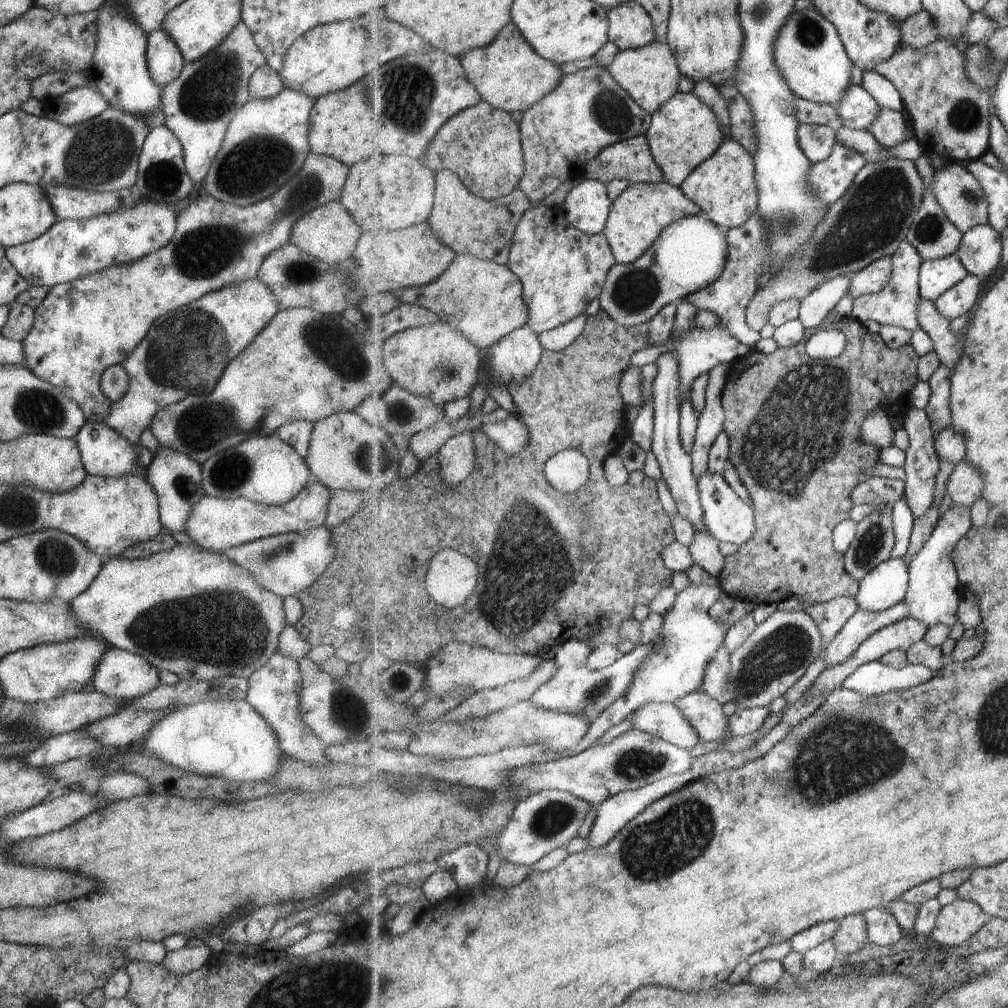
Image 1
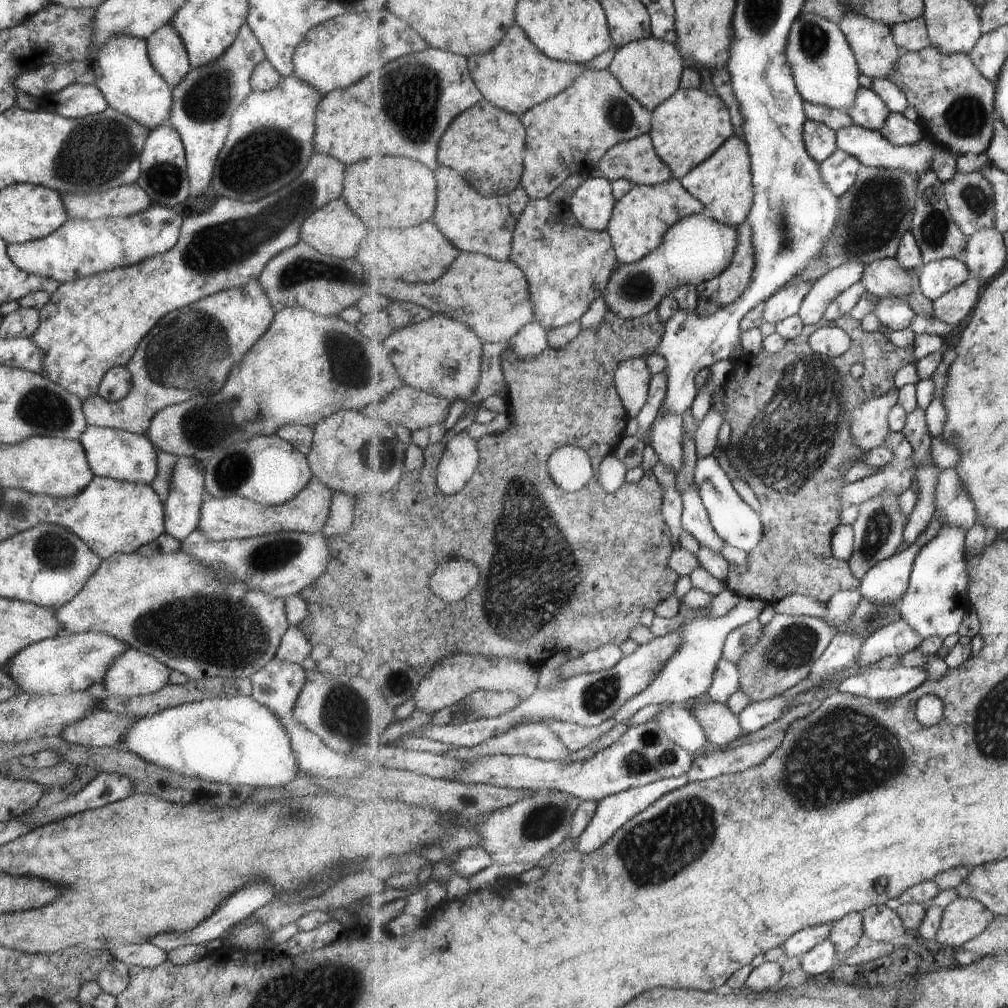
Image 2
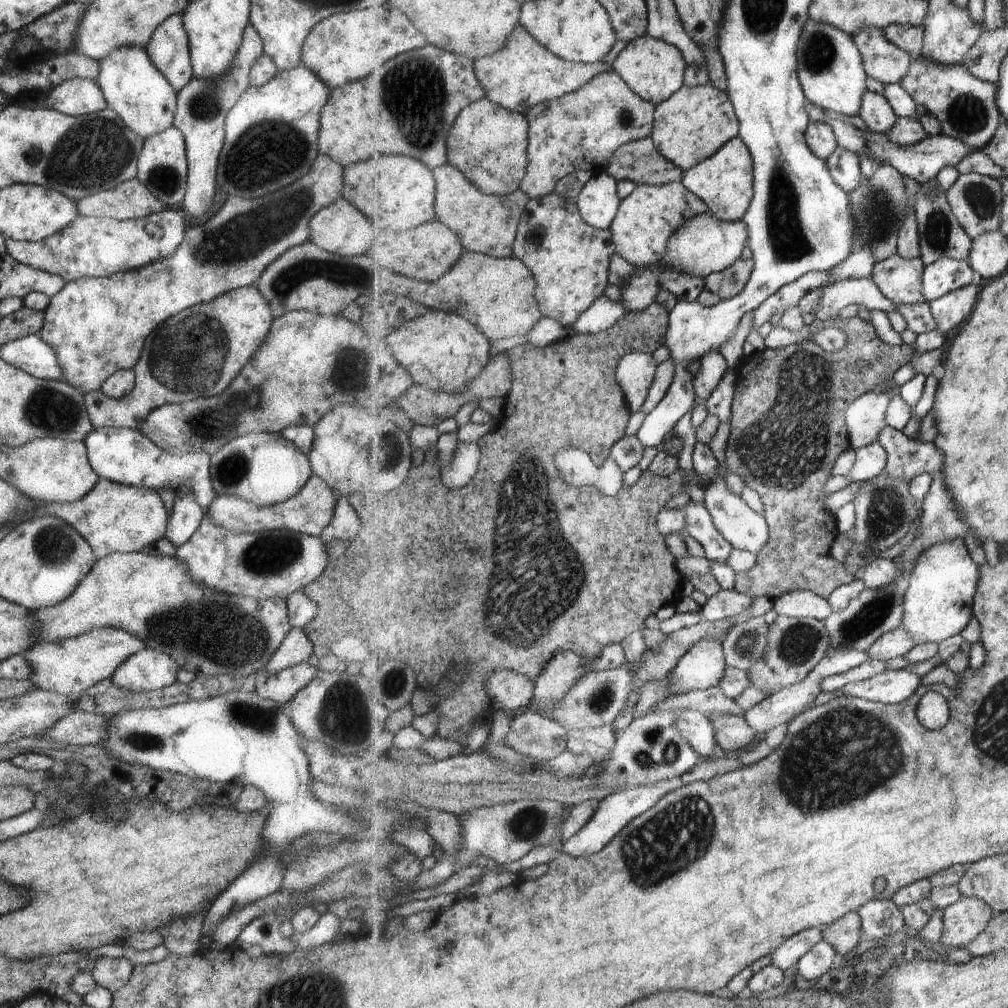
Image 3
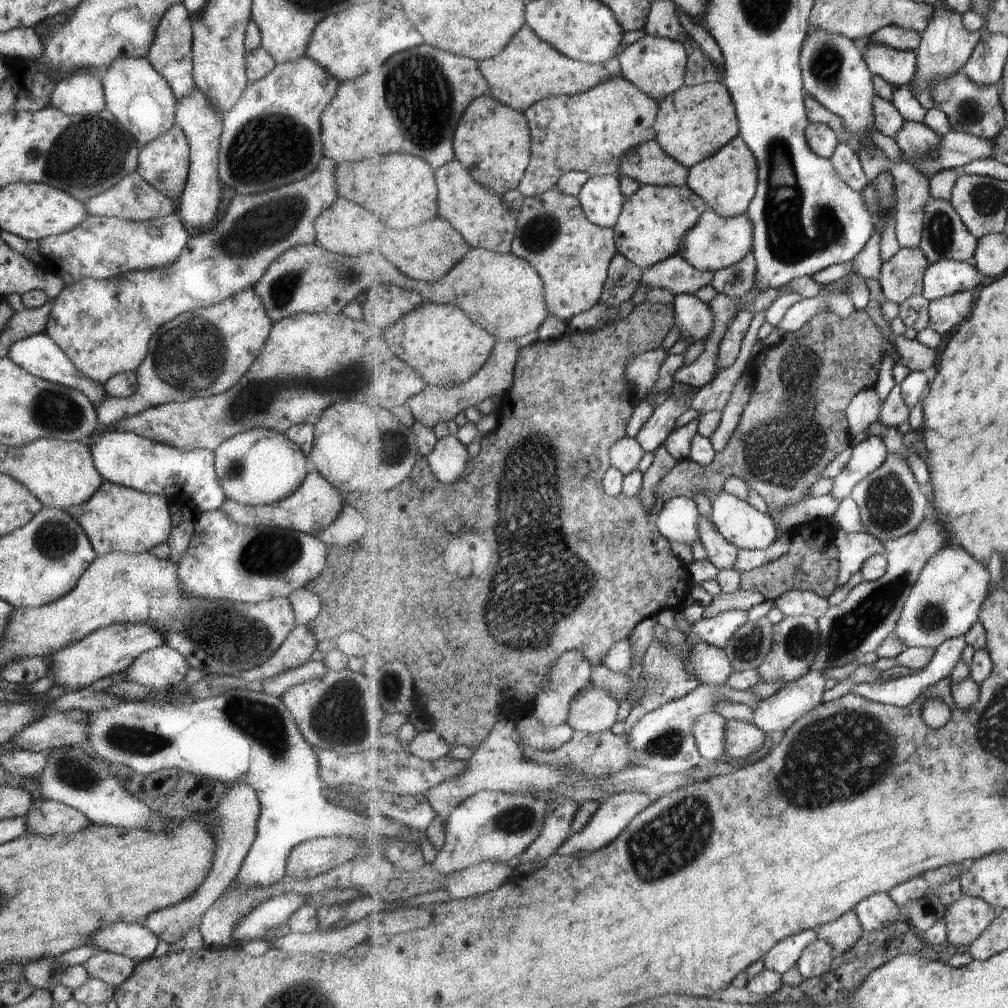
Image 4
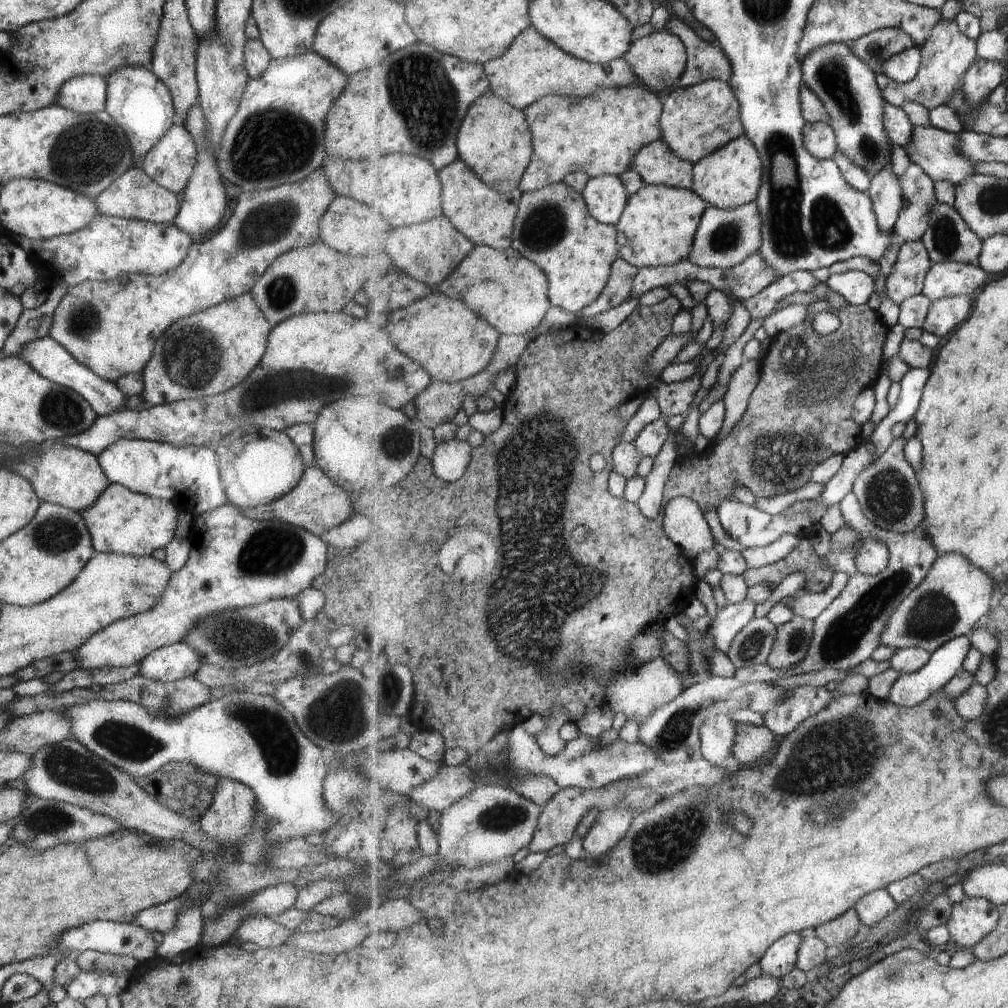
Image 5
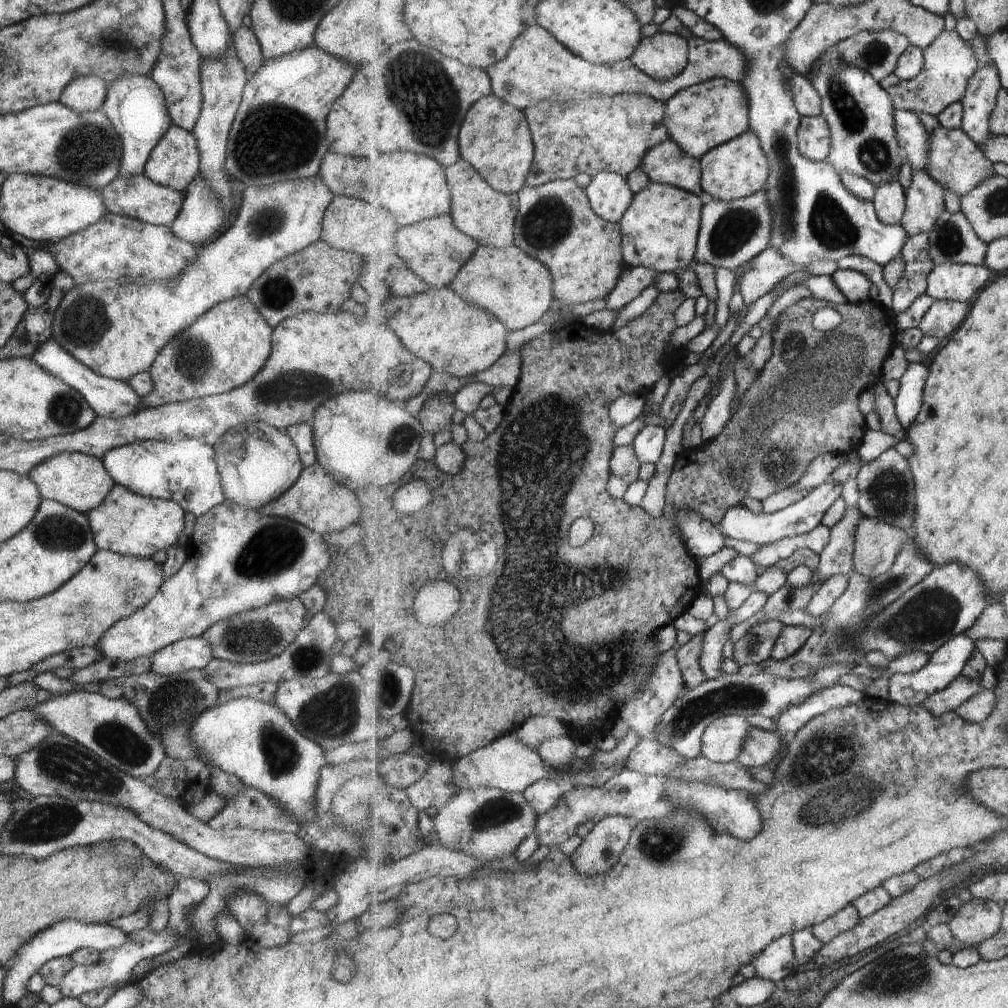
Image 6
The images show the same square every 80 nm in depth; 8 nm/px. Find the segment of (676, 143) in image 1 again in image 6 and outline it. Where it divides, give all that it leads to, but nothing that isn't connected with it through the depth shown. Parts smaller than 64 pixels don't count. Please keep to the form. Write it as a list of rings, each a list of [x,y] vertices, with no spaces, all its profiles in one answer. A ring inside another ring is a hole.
[[[711,79],[678,92],[666,102],[669,136],[689,155],[702,159],[709,151],[750,130],[748,94],[738,83]]]

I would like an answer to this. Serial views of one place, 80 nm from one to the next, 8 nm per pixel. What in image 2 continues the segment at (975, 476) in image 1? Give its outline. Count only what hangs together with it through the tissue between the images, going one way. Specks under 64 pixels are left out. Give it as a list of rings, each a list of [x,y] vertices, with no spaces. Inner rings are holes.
[[[945,469],[936,486],[936,512],[942,518],[942,525],[957,525],[971,530],[978,520],[975,503],[964,487],[957,469]]]

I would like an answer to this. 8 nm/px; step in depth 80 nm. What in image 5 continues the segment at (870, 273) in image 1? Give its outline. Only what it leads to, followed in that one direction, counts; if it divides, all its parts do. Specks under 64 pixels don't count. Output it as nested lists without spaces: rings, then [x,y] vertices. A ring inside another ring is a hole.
[[[922,240],[904,243],[892,273],[886,275],[886,295],[894,306],[923,294],[926,276],[932,266],[933,261]]]

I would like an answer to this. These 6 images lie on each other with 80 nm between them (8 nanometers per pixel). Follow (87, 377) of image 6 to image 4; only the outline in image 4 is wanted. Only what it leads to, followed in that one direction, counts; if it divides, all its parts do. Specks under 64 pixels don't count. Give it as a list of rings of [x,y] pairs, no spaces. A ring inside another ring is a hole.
[[[43,332],[11,343],[11,346],[8,346],[6,357],[13,364],[20,366],[35,378],[74,388],[82,392],[93,404],[108,396],[104,392],[102,385],[96,385],[90,378],[87,378],[85,375],[82,376],[81,371],[78,371],[71,364],[71,361],[63,354],[63,351]]]

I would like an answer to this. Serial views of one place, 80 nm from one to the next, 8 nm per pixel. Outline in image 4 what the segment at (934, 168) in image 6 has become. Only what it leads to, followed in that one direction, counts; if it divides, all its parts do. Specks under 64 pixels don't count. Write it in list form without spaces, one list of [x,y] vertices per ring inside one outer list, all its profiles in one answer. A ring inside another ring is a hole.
[[[906,121],[895,140],[905,156],[913,162],[915,159],[922,159],[928,155],[929,151],[938,149],[941,137],[925,124]]]

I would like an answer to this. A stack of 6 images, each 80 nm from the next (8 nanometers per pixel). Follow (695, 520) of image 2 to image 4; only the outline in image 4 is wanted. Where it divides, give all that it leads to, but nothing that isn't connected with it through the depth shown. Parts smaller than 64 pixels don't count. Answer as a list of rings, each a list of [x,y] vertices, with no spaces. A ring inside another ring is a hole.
[[[700,516],[700,541],[708,548],[709,560],[720,570],[736,570],[740,548],[731,544],[714,525],[712,519]]]

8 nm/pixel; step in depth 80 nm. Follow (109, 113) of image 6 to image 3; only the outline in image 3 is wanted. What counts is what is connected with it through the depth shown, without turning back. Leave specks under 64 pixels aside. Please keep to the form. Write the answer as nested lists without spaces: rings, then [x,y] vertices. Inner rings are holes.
[[[125,45],[111,49],[98,60],[98,75],[94,81],[101,89],[106,108],[115,111],[126,126],[143,140],[172,126],[176,92],[151,64],[143,47]]]

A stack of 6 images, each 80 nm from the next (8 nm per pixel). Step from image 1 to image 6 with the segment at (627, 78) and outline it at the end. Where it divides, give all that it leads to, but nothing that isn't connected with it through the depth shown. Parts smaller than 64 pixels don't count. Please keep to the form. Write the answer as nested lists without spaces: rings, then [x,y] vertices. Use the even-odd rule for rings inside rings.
[[[661,29],[643,38],[629,59],[655,80],[669,81],[679,76],[688,66],[688,50],[685,37]]]

